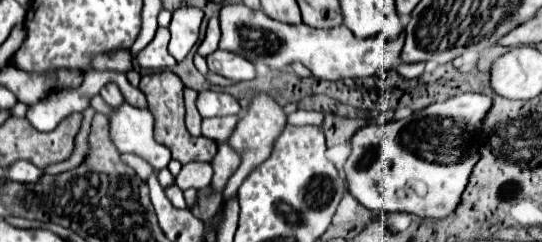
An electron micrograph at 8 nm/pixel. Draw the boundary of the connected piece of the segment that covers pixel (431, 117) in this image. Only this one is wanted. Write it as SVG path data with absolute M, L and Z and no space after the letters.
M463 93L445 103L433 103L409 119L359 129L345 163L349 193L371 211L405 211L421 219L453 215L479 161L475 127L483 125L491 107L491 97Z

